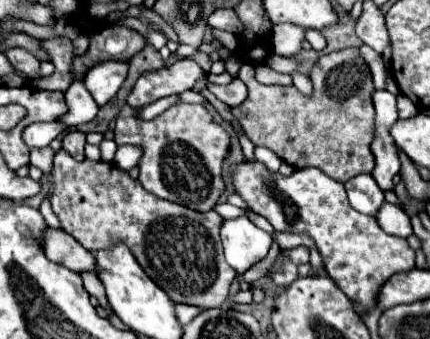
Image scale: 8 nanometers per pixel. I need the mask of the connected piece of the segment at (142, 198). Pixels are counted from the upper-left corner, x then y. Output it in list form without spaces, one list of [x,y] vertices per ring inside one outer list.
[[[63,148],[55,154],[51,178],[53,188],[49,202],[61,228],[89,252],[109,246],[111,240],[125,242],[145,274],[163,288],[175,304],[191,304],[201,310],[223,306],[235,270],[231,270],[223,258],[219,238],[223,218],[215,210],[199,214],[175,202],[155,198],[115,164],[103,160],[77,162]]]

